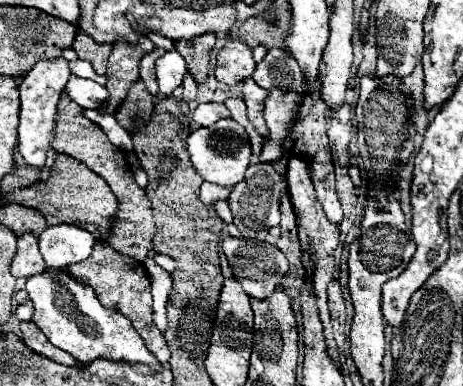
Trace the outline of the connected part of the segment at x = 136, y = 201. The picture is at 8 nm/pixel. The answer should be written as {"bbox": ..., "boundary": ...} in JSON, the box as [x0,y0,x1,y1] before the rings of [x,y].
{"bbox":[54,93,154,261],"boundary":[[[62,93],[60,103],[58,103],[58,113],[56,113],[56,141],[54,149],[58,153],[66,153],[70,157],[74,157],[76,161],[88,165],[94,173],[98,173],[102,179],[108,181],[110,189],[114,191],[114,195],[120,201],[120,209],[118,209],[118,217],[116,223],[112,225],[112,237],[108,239],[108,243],[122,253],[128,253],[130,257],[136,257],[136,261],[144,261],[152,249],[152,237],[154,237],[154,217],[152,217],[152,205],[144,193],[144,189],[140,189],[134,181],[134,173],[126,161],[126,153],[118,147],[114,147],[110,143],[110,139],[106,137],[104,131],[100,131],[100,127],[96,123],[92,123],[90,119],[84,117],[82,109],[68,99],[66,93]]]}

